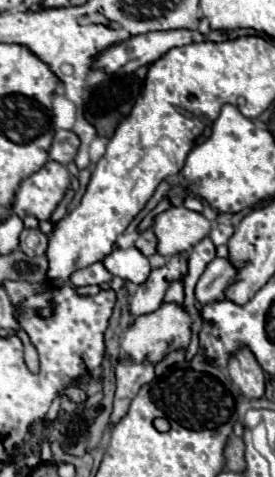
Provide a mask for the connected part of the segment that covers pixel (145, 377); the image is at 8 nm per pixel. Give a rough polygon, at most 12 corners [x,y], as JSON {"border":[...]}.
{"border":[[155,364],[115,366],[111,422],[129,410],[143,384],[155,378]]}

